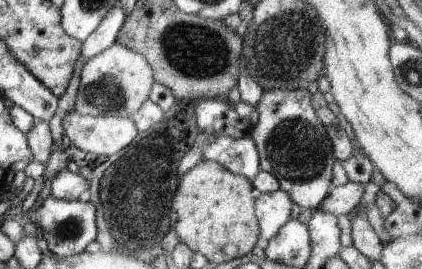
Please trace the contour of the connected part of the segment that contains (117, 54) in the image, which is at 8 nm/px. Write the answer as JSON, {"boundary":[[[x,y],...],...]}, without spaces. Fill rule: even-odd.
{"boundary":[[[114,42],[83,65],[73,109],[85,116],[110,114],[130,118],[148,99],[155,82],[153,75],[150,64],[142,54]]]}

